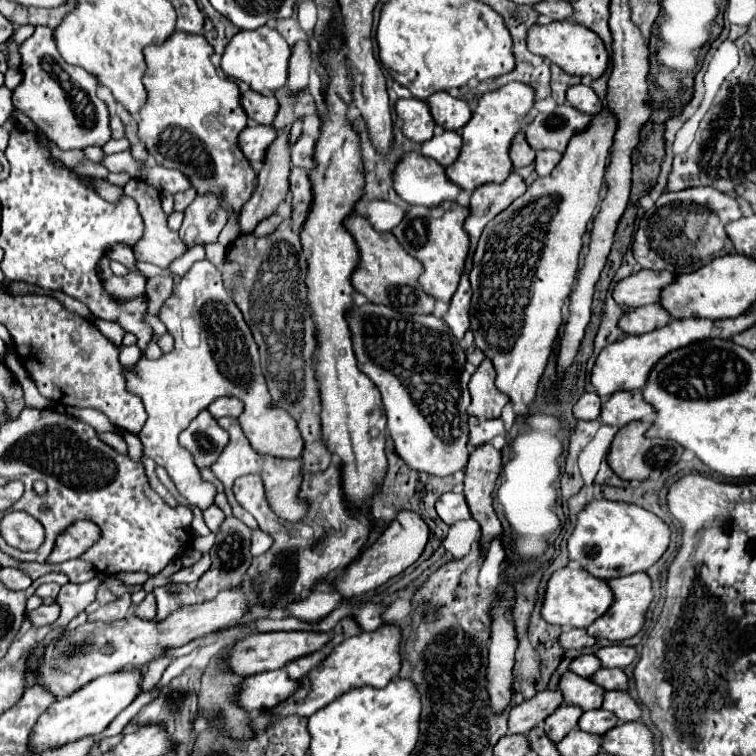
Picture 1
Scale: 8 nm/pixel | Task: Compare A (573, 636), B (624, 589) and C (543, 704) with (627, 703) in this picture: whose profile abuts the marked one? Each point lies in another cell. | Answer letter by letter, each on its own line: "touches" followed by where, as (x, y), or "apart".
A: apart
B: apart
C: apart

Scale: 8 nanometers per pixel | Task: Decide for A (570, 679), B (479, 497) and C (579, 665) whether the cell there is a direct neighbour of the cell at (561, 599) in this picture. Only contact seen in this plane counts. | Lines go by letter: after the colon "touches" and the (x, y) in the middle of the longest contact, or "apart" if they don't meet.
A: apart
B: apart
C: apart

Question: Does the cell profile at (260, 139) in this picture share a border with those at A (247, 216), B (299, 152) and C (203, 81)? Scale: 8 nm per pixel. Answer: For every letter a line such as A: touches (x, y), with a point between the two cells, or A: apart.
A: touches (269, 146)
B: apart
C: touches (239, 145)

